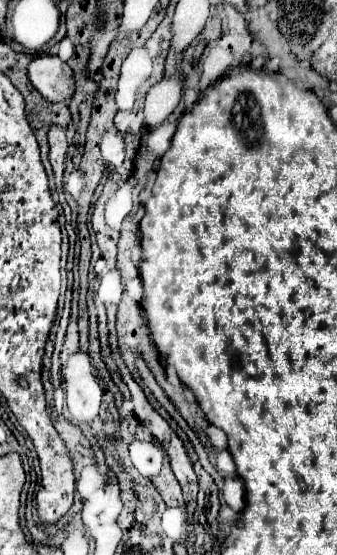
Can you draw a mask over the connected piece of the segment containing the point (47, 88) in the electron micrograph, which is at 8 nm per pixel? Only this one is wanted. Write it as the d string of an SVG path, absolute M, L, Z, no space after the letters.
M38 55L26 73L32 87L50 103L66 101L74 93L72 69L56 55Z

